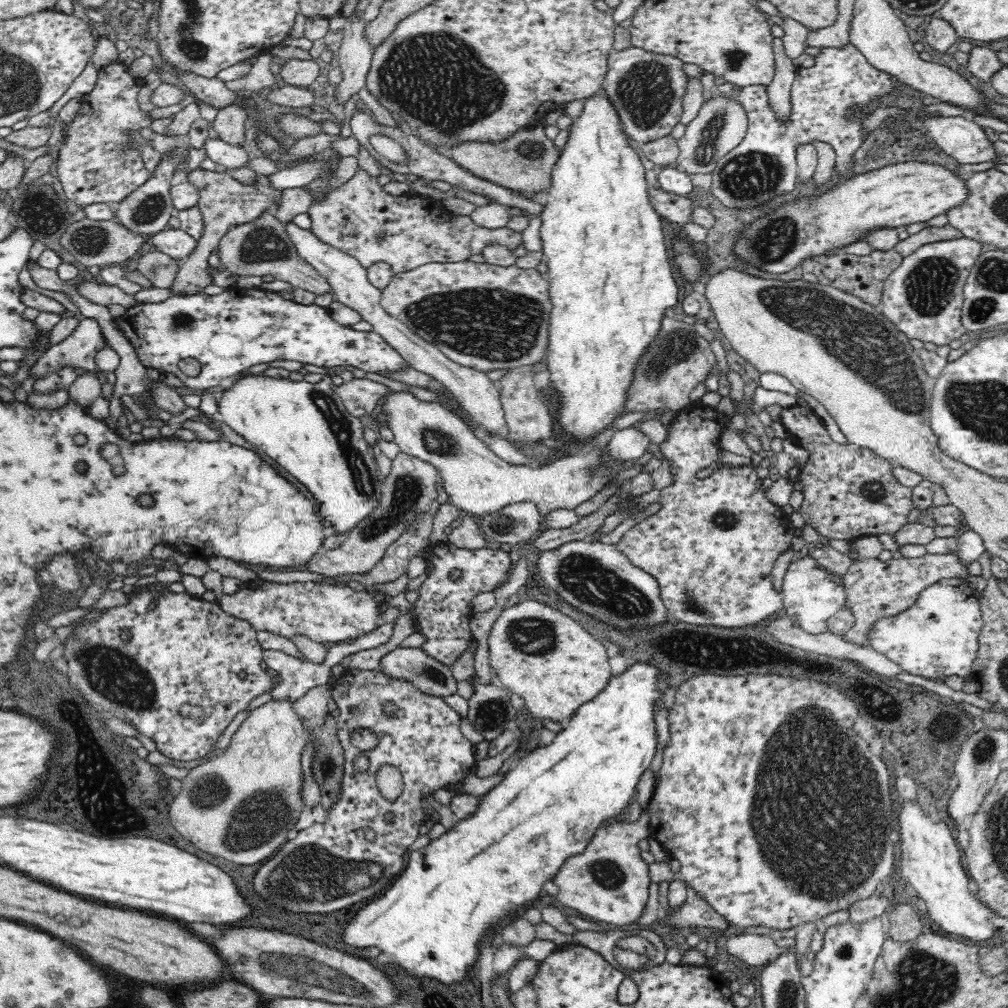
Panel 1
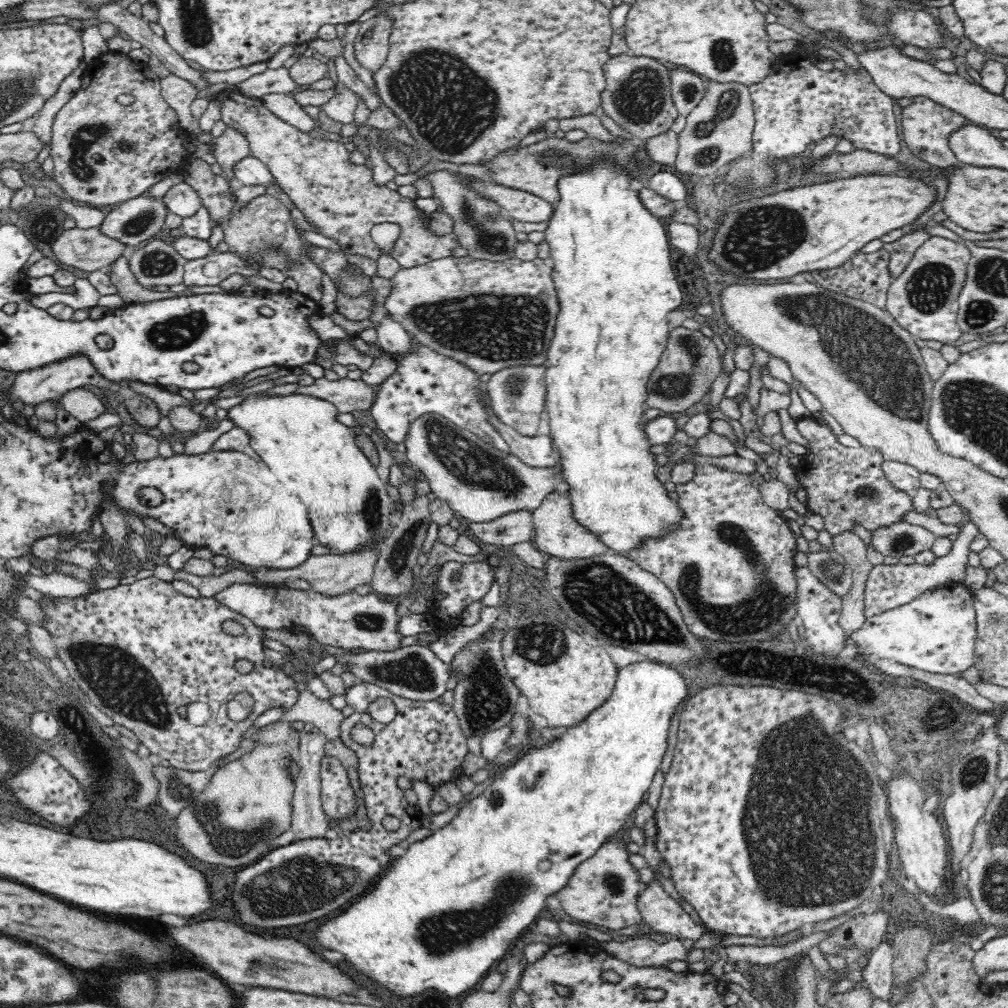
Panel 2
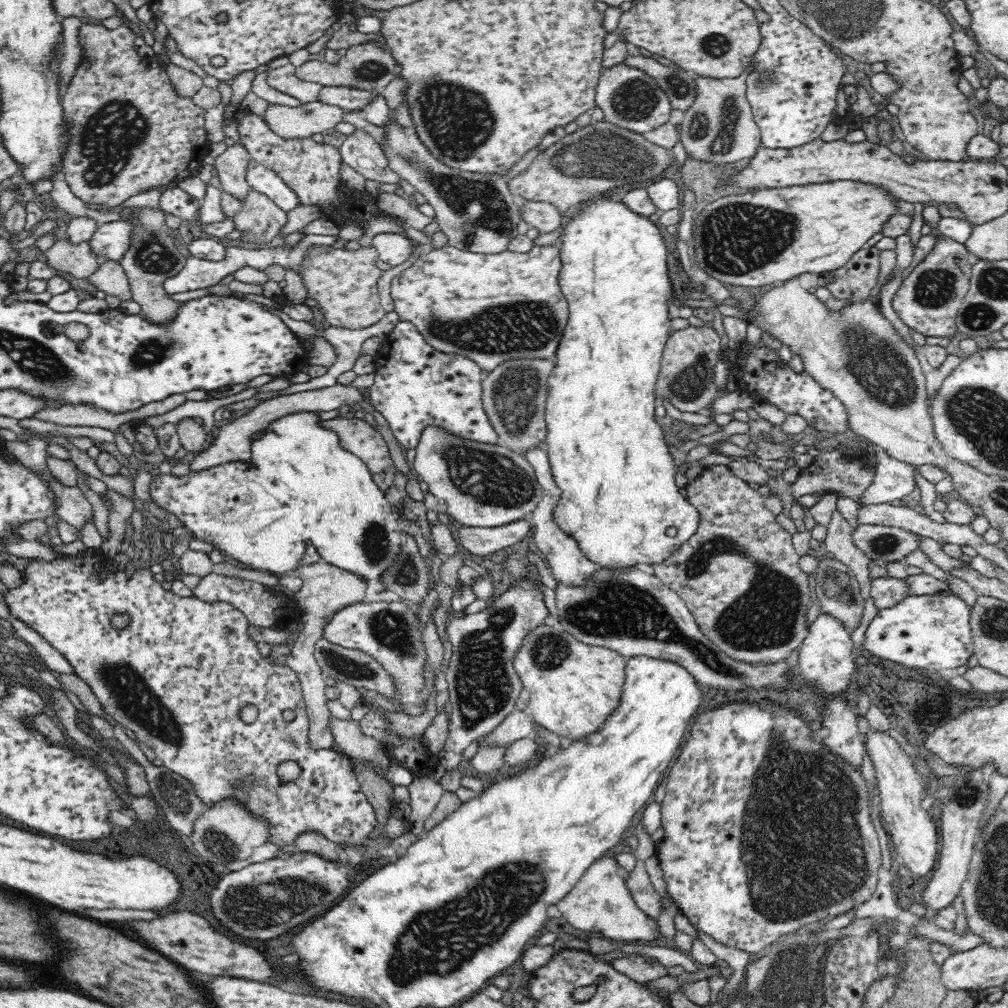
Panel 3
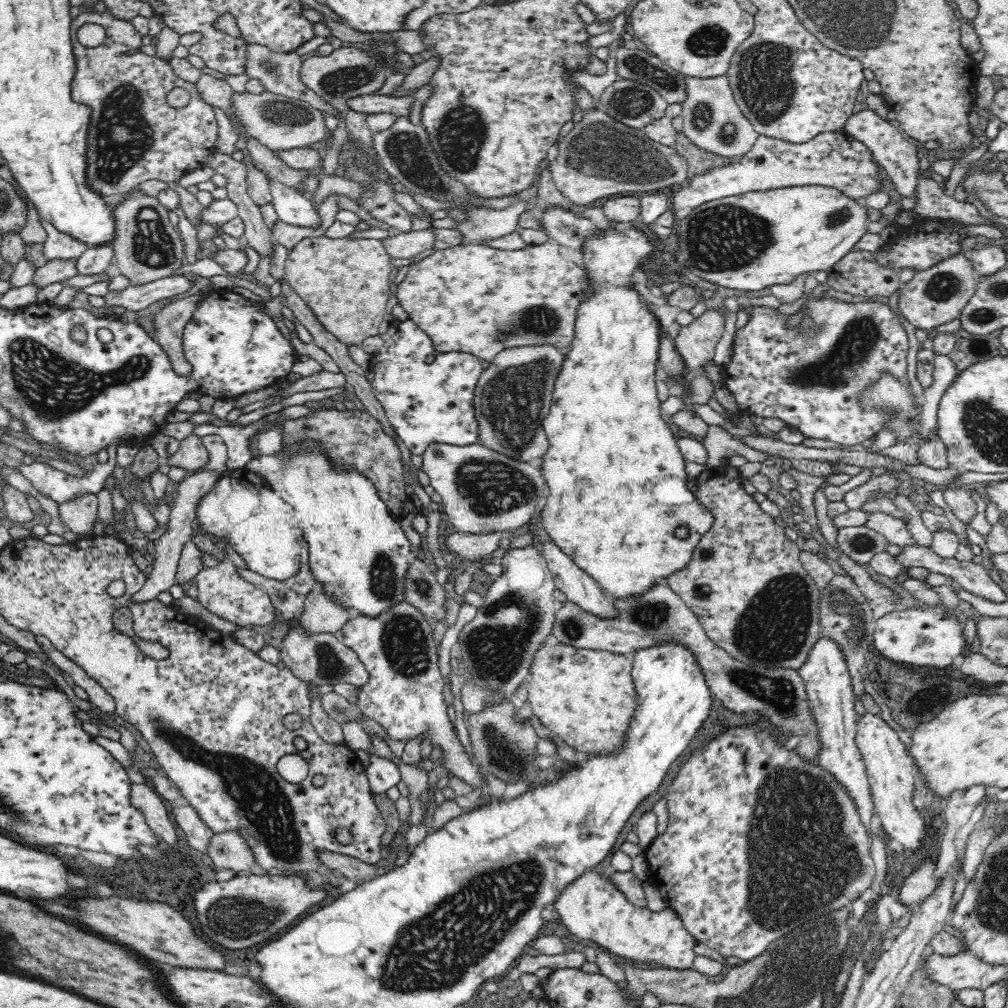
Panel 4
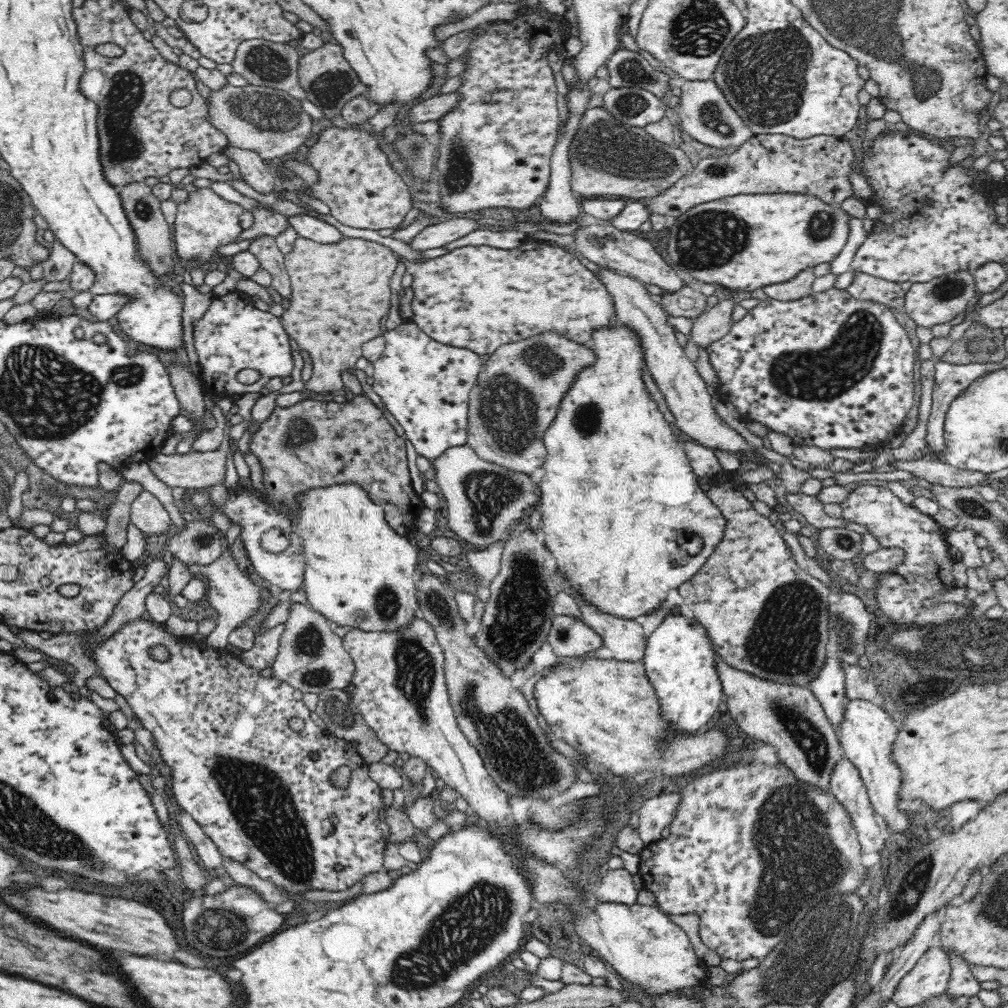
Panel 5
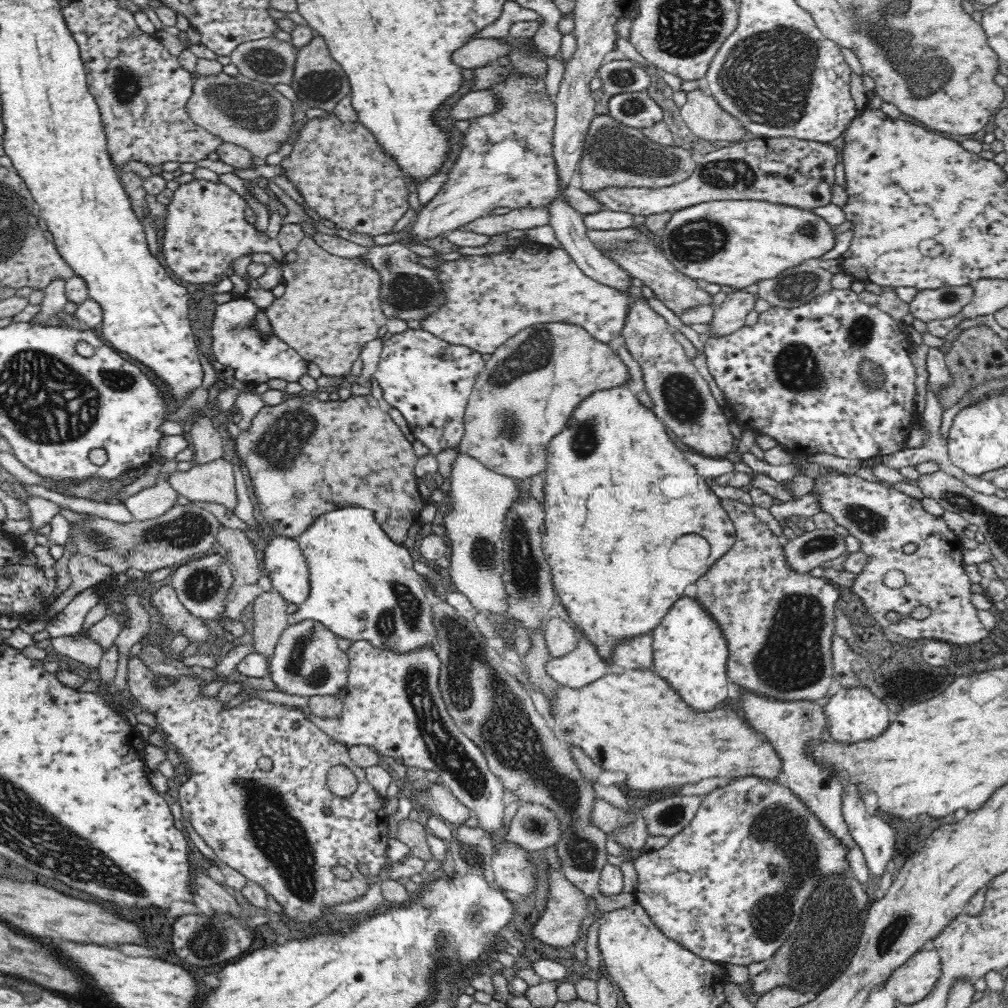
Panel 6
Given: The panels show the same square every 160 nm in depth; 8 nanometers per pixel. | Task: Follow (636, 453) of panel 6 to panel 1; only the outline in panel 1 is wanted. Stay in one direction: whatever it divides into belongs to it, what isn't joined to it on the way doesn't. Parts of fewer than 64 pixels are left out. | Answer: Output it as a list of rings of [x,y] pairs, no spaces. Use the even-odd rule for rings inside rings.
[[[594,92],[592,96],[584,99],[581,114],[571,117],[572,123],[568,126],[568,136],[564,147],[560,151],[560,157],[556,160],[551,171],[549,189],[543,194],[543,210],[540,218],[542,227],[540,236],[543,244],[543,256],[547,264],[546,280],[549,283],[549,296],[552,303],[550,322],[548,327],[548,369],[549,380],[560,394],[560,426],[570,436],[577,437],[580,442],[594,443],[594,437],[602,434],[610,427],[612,420],[616,420],[624,412],[624,400],[626,400],[626,388],[632,382],[634,368],[660,330],[660,324],[664,317],[664,310],[674,306],[678,302],[678,284],[670,271],[668,252],[664,244],[664,230],[662,230],[662,218],[655,212],[648,192],[650,190],[645,178],[646,169],[641,162],[641,153],[637,153],[628,143],[629,137],[623,130],[618,111],[614,103],[607,97]]]

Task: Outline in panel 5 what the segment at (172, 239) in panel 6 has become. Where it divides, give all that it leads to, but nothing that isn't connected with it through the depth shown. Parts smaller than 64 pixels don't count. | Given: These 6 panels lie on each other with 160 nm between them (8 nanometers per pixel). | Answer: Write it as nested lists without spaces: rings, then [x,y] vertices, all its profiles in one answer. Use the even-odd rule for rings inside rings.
[[[210,187],[192,192],[187,202],[177,204],[178,213],[173,224],[173,239],[178,259],[192,261],[193,265],[211,267],[219,256],[218,246],[236,242],[243,229],[240,227],[240,216],[245,210],[234,202],[228,202],[217,196]]]

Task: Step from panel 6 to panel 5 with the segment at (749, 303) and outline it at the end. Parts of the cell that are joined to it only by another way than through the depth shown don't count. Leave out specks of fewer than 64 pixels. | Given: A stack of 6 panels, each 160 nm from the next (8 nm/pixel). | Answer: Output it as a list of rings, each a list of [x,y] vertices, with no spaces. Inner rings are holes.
[[[728,295],[727,299],[718,301],[700,316],[696,316],[690,333],[686,336],[686,344],[690,343],[697,348],[706,349],[710,344],[726,336],[733,325],[730,314],[735,304],[737,303]]]

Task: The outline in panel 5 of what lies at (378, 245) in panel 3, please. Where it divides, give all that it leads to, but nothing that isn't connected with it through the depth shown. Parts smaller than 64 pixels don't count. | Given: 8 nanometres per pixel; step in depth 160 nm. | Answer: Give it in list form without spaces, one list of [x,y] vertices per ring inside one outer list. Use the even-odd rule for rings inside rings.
[[[456,218],[447,222],[440,222],[434,226],[424,228],[414,236],[408,246],[410,249],[421,252],[430,248],[440,248],[449,242],[468,235],[477,229],[485,228],[489,221],[477,221],[473,218]]]

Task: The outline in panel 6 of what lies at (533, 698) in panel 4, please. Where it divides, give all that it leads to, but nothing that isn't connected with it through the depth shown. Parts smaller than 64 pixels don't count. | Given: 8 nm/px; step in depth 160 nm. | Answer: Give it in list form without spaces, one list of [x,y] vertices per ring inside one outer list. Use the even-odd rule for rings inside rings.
[[[633,669],[624,674],[606,674],[582,688],[558,684],[557,692],[550,699],[552,705],[550,728],[556,738],[568,746],[581,748],[594,765],[603,771],[624,774],[624,782],[636,790],[664,790],[681,788],[683,784],[700,782],[704,778],[722,776],[760,776],[776,780],[780,772],[780,758],[772,746],[758,742],[756,732],[742,720],[736,710],[712,710],[700,716],[692,711],[680,696],[652,669]]]

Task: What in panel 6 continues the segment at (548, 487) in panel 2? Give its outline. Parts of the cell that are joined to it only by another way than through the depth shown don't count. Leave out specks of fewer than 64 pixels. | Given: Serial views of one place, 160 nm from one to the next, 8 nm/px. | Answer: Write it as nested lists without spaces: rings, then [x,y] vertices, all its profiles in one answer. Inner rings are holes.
[[[459,451],[447,477],[450,479],[447,500],[451,509],[443,519],[450,540],[448,557],[452,582],[477,611],[504,612],[508,603],[502,599],[506,598],[501,577],[503,532],[507,512],[520,500],[520,487],[514,483],[514,478],[494,472],[473,456]]]

